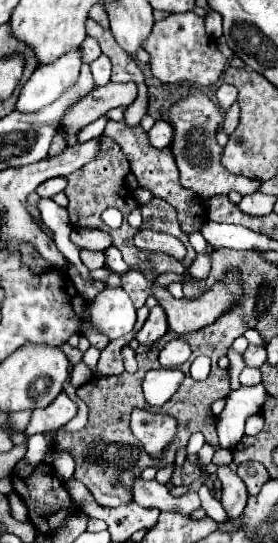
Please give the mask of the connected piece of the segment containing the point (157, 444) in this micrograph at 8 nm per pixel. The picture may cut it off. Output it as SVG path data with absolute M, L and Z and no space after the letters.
M135 408L131 414L131 430L151 458L161 458L175 440L177 422L173 416Z

